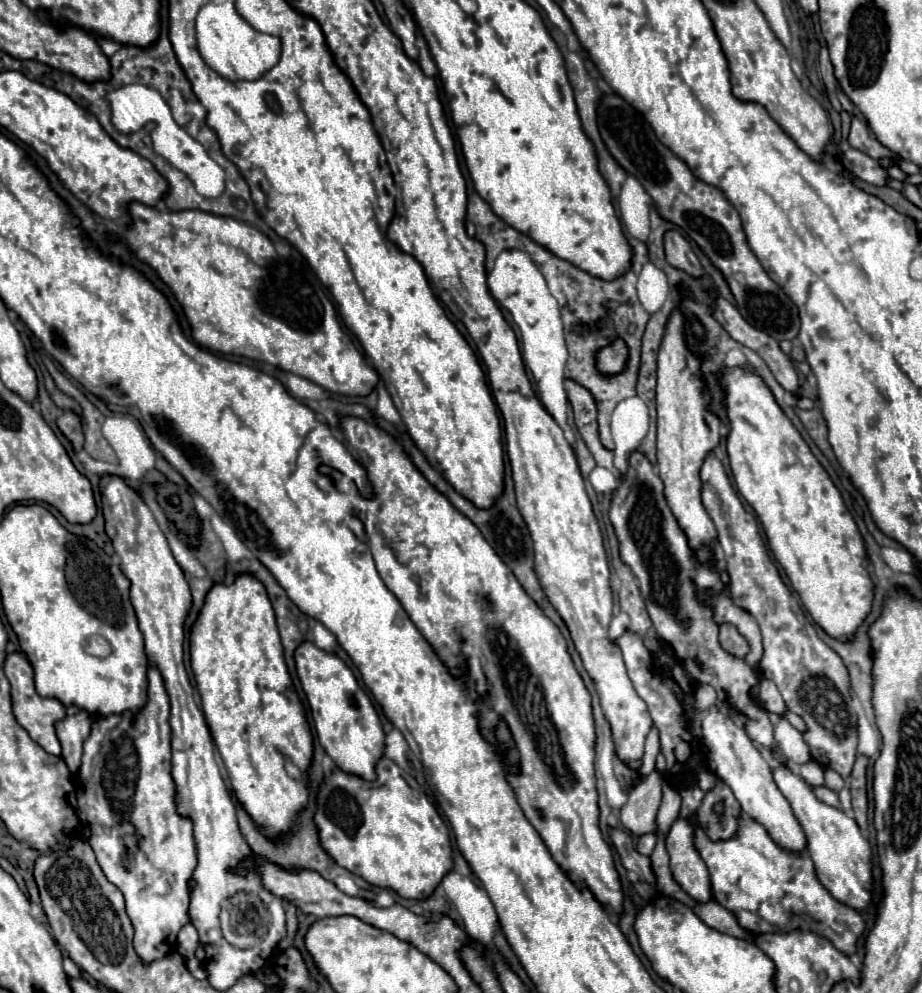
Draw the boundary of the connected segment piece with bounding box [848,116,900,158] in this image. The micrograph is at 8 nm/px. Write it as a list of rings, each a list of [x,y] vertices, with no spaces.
[[[858,116],[852,118],[852,128],[850,128],[850,134],[848,134],[848,142],[850,142],[852,148],[856,148],[860,152],[866,152],[872,158],[900,158],[898,154],[890,152],[886,146],[882,146],[874,138],[868,124]]]

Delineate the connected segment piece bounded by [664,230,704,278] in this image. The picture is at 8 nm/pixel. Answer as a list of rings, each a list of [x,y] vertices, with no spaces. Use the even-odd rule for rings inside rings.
[[[676,230],[666,232],[666,236],[664,236],[664,248],[666,248],[666,260],[674,268],[684,270],[692,278],[704,276],[702,264],[700,264],[698,256],[694,254],[692,244],[680,232],[676,232]]]

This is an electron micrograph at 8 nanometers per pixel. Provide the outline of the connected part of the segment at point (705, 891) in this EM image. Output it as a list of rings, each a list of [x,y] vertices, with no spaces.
[[[676,820],[666,834],[666,850],[670,854],[670,870],[682,890],[696,900],[706,904],[712,900],[708,870],[700,854],[692,846],[694,826],[688,820]]]

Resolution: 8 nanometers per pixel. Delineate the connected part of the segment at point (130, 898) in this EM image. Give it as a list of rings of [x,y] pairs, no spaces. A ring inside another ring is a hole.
[[[148,664],[148,702],[138,710],[130,712],[126,710],[124,714],[110,714],[110,716],[98,716],[96,722],[92,722],[92,734],[88,736],[88,742],[84,742],[84,756],[82,756],[82,766],[80,766],[80,784],[78,784],[78,810],[80,810],[80,826],[82,826],[82,836],[84,840],[92,846],[96,852],[96,860],[104,872],[104,876],[116,884],[116,888],[124,894],[126,898],[126,912],[132,920],[134,926],[134,950],[144,962],[152,962],[158,958],[164,958],[166,954],[176,950],[176,936],[184,924],[188,924],[188,880],[192,876],[192,870],[196,868],[196,842],[194,842],[194,830],[192,830],[192,818],[178,814],[176,806],[176,784],[172,782],[172,750],[170,750],[170,698],[164,688],[160,672]]]

